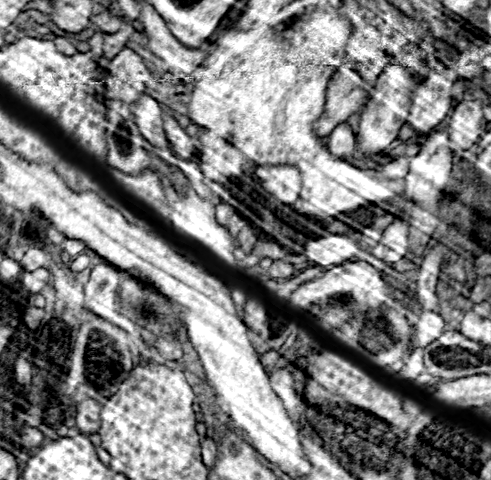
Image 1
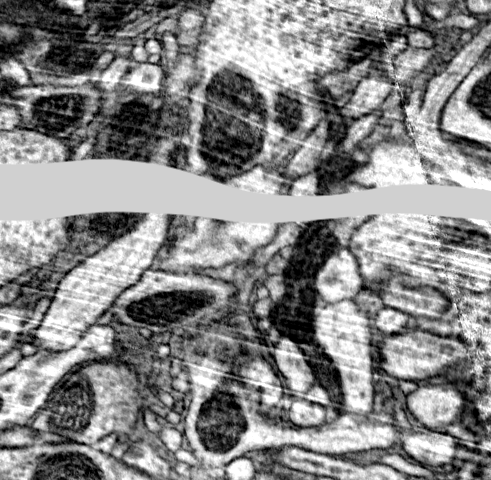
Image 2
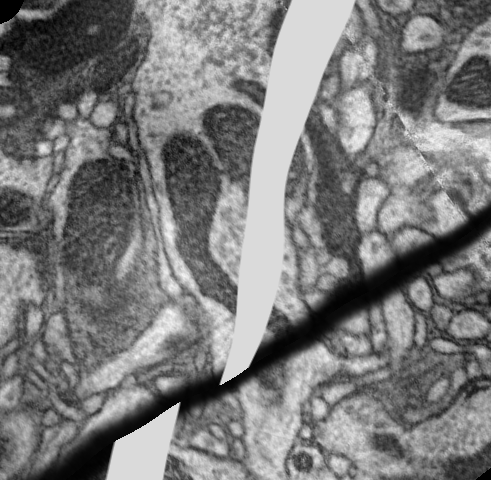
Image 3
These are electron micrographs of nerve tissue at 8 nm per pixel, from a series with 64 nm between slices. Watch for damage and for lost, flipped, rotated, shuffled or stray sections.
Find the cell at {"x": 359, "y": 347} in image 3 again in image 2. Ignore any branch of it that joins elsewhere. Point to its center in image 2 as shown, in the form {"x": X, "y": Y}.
{"x": 303, "y": 414}

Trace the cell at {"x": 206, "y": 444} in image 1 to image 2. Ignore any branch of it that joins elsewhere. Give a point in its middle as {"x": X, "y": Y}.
{"x": 6, "y": 295}

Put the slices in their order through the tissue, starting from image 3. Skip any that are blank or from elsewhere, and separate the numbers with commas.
3, 2, 1

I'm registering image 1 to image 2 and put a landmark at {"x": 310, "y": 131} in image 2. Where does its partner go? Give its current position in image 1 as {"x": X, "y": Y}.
{"x": 158, "y": 174}

